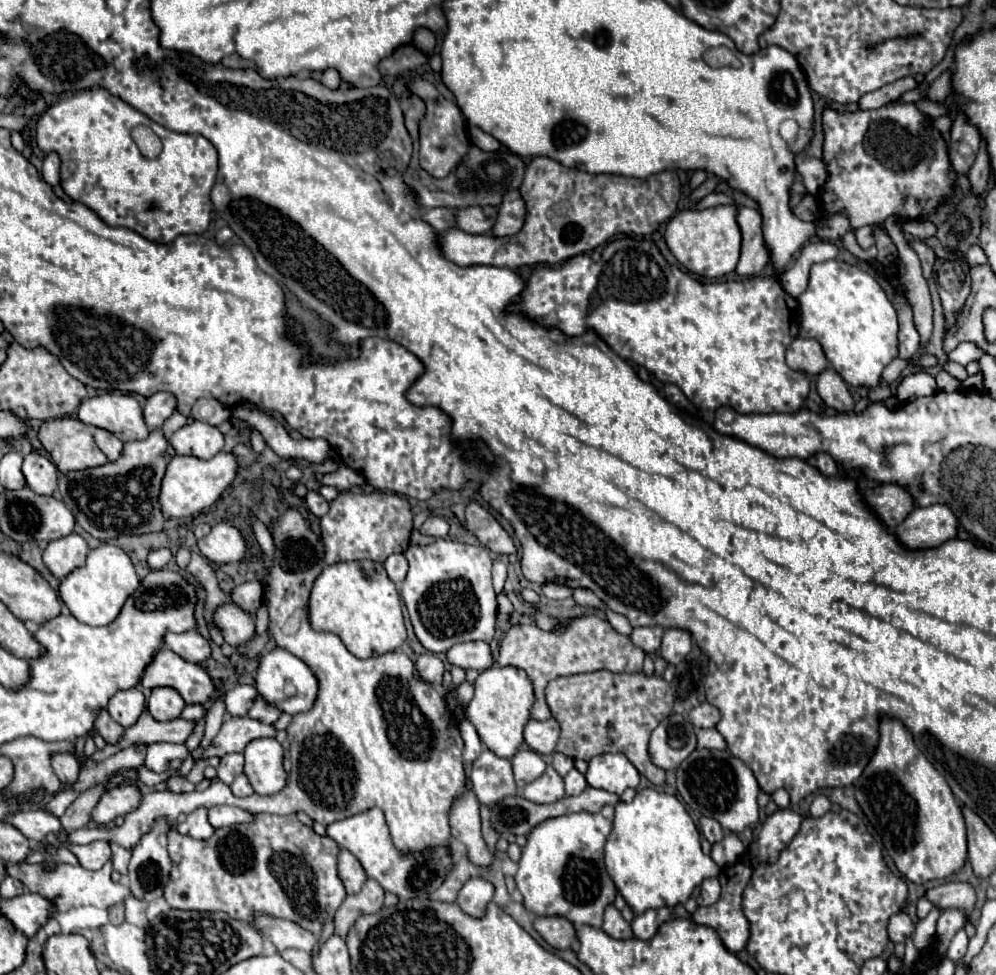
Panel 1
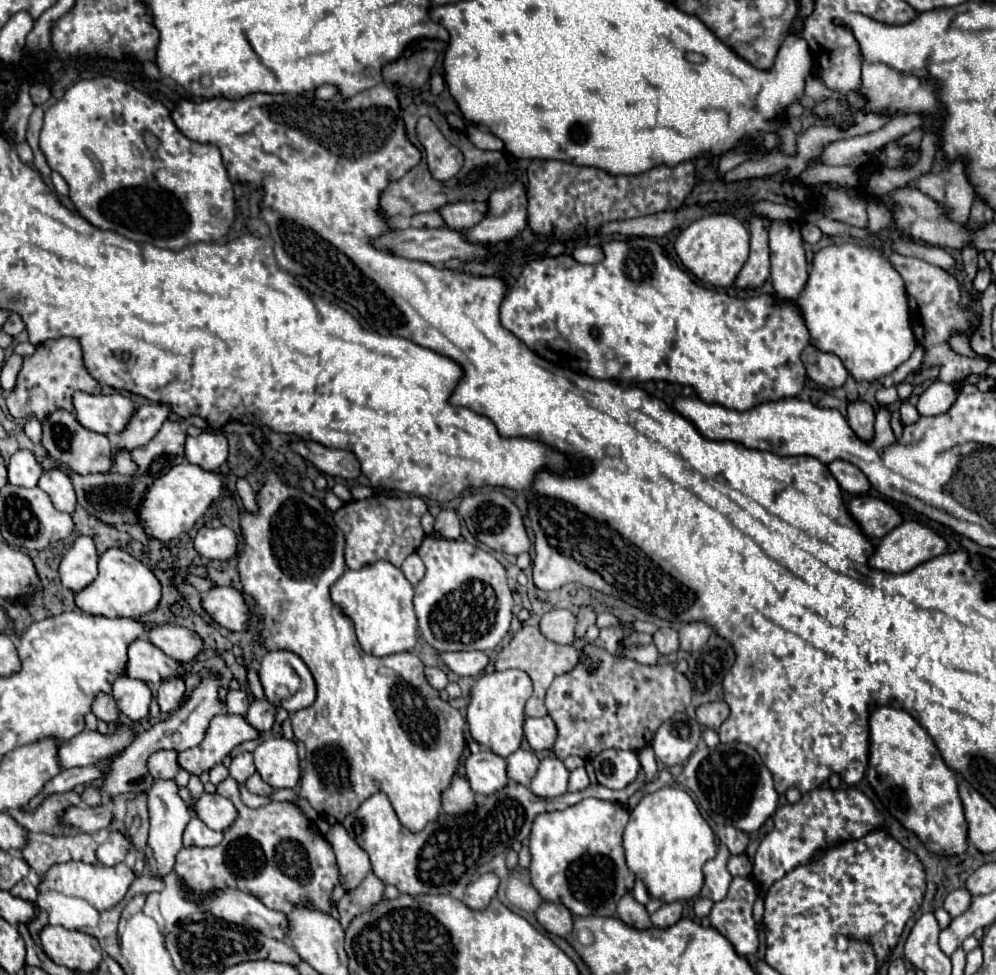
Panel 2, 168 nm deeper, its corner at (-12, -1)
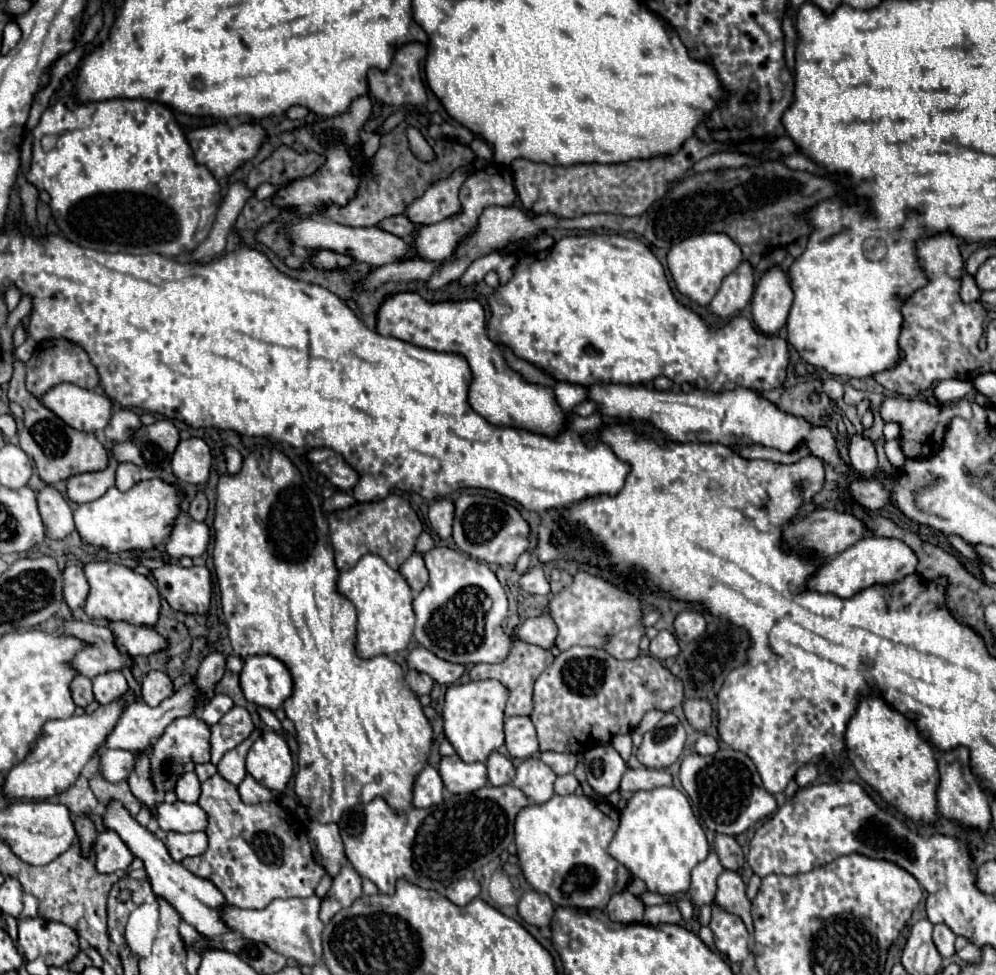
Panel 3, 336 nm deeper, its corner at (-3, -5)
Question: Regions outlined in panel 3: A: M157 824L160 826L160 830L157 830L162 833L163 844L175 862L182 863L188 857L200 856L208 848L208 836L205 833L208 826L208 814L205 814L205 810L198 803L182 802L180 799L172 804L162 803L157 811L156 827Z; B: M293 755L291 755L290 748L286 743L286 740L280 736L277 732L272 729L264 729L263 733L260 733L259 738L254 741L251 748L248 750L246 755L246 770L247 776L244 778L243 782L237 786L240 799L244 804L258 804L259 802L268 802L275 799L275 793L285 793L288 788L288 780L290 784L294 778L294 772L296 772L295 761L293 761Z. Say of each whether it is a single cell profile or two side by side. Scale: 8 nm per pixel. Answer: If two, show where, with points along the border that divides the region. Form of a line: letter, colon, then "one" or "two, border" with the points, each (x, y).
A: two, border (204, 831), (177, 832), (171, 830), (162, 833)
B: two, border (247, 774), (249, 773), (274, 793)

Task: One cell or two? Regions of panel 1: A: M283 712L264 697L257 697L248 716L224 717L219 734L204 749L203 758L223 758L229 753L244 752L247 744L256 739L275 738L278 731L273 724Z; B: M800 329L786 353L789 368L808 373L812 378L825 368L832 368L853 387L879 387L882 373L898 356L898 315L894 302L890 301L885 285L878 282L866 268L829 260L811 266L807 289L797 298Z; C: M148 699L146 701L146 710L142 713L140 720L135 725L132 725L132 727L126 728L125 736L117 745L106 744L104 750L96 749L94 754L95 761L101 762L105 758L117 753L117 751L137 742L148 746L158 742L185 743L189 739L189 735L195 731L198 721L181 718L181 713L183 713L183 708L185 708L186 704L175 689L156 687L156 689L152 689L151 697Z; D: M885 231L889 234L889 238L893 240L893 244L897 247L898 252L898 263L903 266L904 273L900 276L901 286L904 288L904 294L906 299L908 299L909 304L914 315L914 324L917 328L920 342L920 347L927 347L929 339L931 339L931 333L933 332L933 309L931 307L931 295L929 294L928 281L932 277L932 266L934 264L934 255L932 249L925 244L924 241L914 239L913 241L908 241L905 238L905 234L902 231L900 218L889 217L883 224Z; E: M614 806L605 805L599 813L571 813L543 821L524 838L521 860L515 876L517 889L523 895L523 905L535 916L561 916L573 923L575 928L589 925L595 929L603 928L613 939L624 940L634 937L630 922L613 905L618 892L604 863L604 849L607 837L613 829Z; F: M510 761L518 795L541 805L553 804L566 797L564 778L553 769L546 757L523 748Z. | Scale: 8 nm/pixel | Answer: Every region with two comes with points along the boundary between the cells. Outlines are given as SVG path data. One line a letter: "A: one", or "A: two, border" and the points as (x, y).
A: two, border (247, 716), (260, 720), (272, 725)
B: two, border (798, 336), (814, 338), (820, 344), (829, 366)
C: two, border (147, 709), (148, 713), (155, 720), (166, 721), (180, 718)
D: two, border (906, 240), (906, 244), (918, 257), (921, 264), (921, 274), (927, 281)
E: two, border (612, 904), (609, 904), (604, 909), (601, 921), (602, 927)
F: two, border (549, 763), (544, 771), (521, 791), (521, 794)

